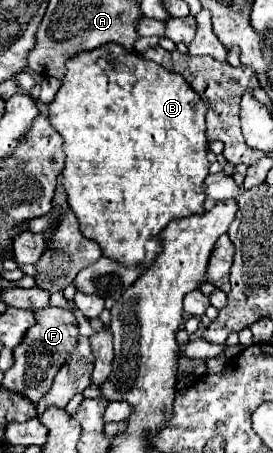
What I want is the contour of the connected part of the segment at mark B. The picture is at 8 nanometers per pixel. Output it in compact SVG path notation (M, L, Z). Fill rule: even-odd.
M110 42L104 44L96 50L86 50L80 52L72 58L68 58L66 62L68 72L64 74L64 78L60 80L60 90L56 92L54 100L48 104L48 118L50 124L60 132L60 136L64 138L64 154L66 154L66 168L62 172L62 186L68 194L68 204L70 210L76 214L78 222L80 222L80 230L88 240L94 240L96 244L100 244L102 254L108 258L116 258L118 262L124 262L126 266L134 266L134 264L142 264L144 268L148 268L148 264L152 264L152 260L156 258L156 254L160 252L160 232L166 228L166 224L170 220L176 218L184 218L184 216L192 216L192 214L202 214L204 208L204 178L208 176L208 158L206 158L206 114L208 114L208 106L204 104L204 100L188 86L188 82L176 74L176 72L168 72L164 66L152 62L152 60L144 60L138 52L128 52L124 46Z

